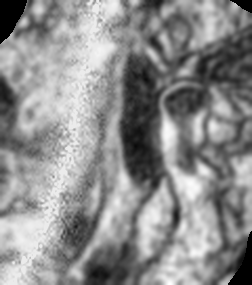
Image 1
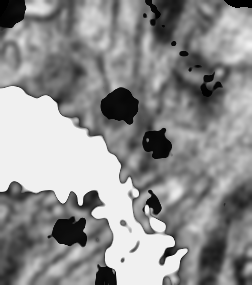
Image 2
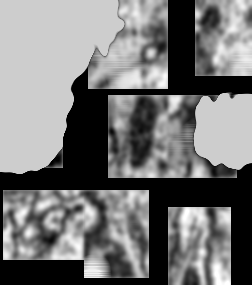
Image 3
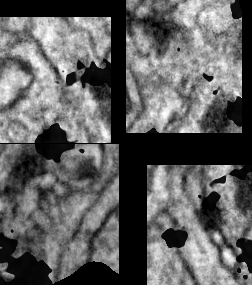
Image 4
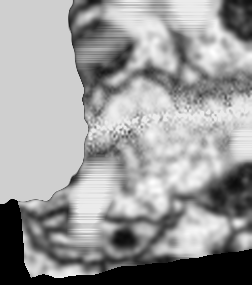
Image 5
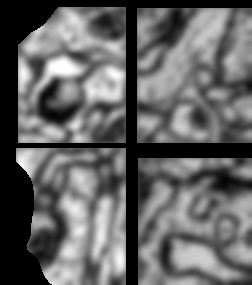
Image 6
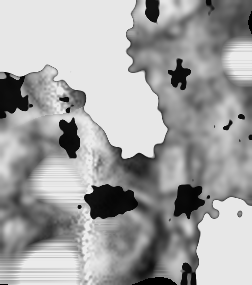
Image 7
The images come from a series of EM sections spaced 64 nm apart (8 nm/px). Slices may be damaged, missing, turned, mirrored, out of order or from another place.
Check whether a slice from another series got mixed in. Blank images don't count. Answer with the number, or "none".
5

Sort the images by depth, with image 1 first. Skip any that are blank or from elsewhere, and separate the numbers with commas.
1, 7, 3, 2, 4, 6

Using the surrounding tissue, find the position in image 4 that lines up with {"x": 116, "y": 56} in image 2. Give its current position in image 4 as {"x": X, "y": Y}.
{"x": 53, "y": 39}

